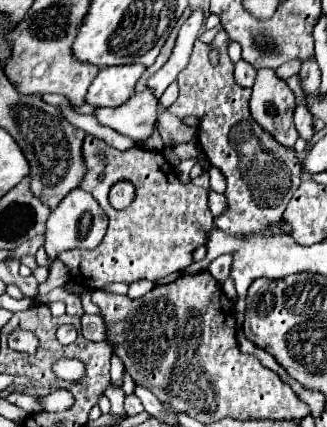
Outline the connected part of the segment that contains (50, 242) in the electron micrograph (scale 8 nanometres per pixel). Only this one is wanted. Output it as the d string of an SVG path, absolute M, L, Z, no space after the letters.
M82 188L72 190L60 204L56 210L52 210L48 224L46 224L46 244L44 250L48 254L48 268L52 266L52 262L58 258L60 252L64 250L72 250L72 248L96 248L108 228L108 216L104 214L104 210L100 208L100 204L92 198L92 194L84 192Z

